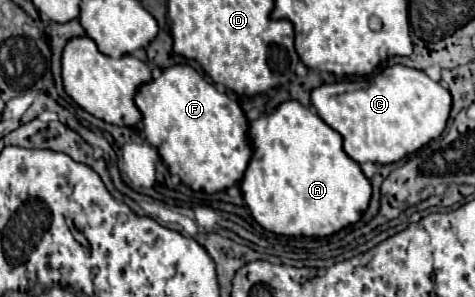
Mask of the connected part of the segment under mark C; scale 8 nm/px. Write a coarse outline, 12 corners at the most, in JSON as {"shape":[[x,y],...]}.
{"shape":[[397,64],[311,104],[355,162],[393,164],[443,134],[451,94]]}

